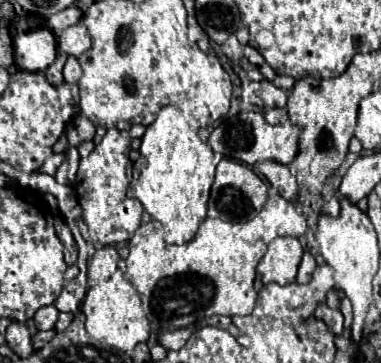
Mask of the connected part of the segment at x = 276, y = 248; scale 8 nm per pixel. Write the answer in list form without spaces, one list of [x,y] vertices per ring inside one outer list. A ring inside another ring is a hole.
[[[290,236],[274,238],[268,244],[268,250],[258,264],[260,280],[264,284],[276,282],[280,286],[294,282],[302,254],[304,254],[304,250],[302,250],[298,238],[290,238]]]

